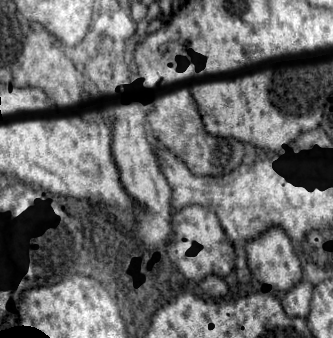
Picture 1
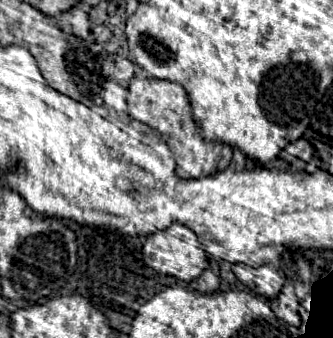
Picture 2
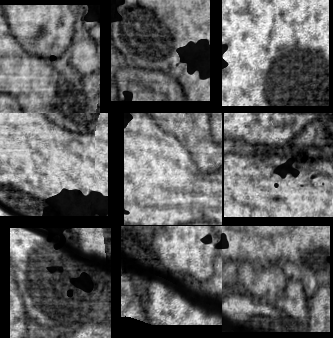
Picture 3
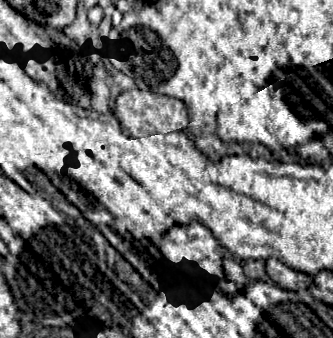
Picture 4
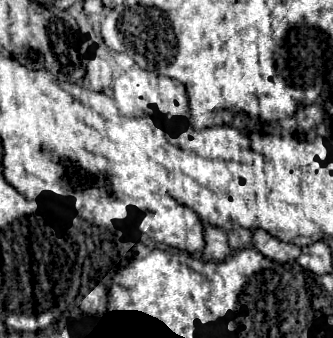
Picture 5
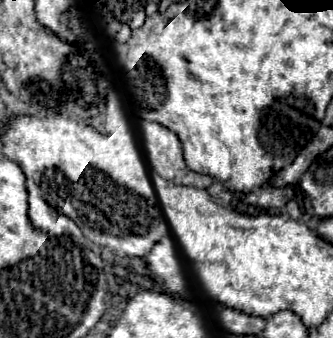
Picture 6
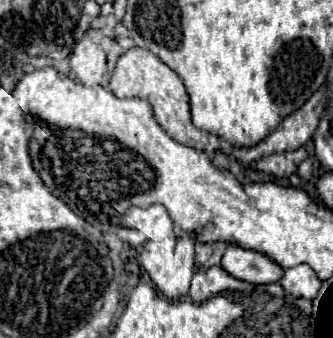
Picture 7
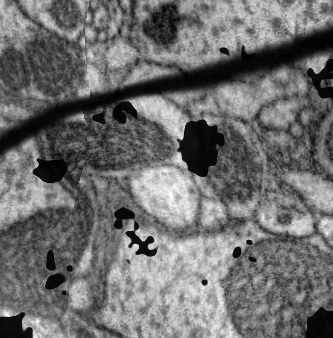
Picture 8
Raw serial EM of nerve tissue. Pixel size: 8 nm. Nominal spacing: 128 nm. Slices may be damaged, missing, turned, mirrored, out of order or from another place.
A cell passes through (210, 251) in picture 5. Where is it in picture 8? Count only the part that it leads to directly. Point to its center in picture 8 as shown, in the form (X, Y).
(214, 215)

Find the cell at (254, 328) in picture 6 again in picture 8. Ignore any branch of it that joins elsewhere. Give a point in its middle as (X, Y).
(281, 214)

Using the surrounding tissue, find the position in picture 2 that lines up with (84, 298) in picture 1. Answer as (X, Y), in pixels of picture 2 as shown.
(71, 306)

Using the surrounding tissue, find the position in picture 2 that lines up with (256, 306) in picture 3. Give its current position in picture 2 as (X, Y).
(256, 301)

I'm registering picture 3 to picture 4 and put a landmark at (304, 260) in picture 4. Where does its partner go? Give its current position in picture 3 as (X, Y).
(278, 261)

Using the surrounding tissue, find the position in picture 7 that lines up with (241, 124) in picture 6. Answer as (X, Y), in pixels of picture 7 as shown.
(250, 78)

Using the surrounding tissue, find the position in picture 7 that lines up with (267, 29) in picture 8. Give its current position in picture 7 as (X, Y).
(254, 24)

